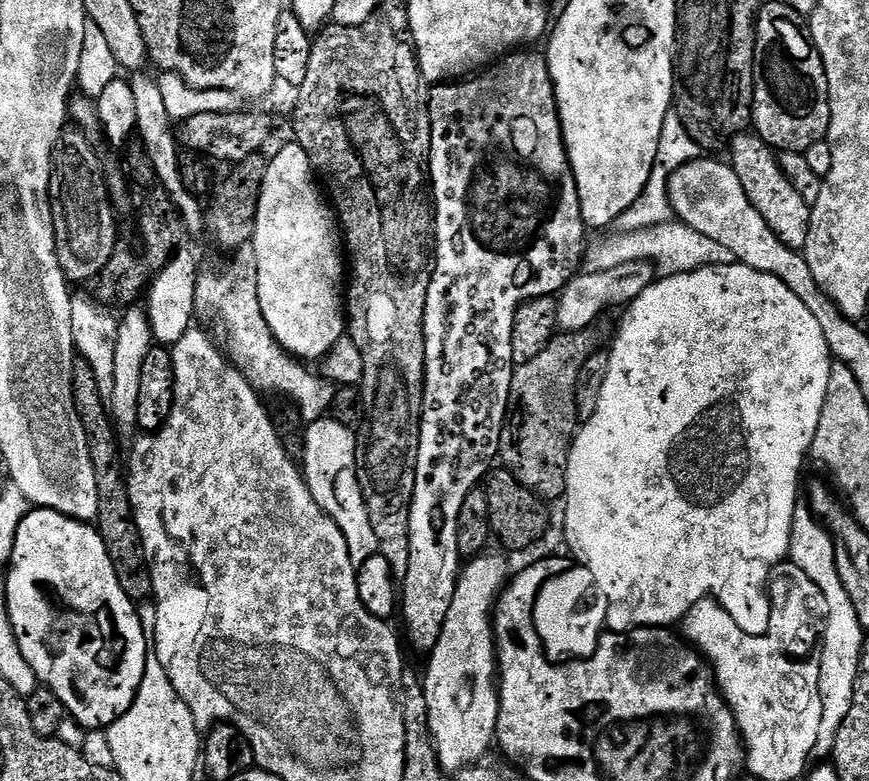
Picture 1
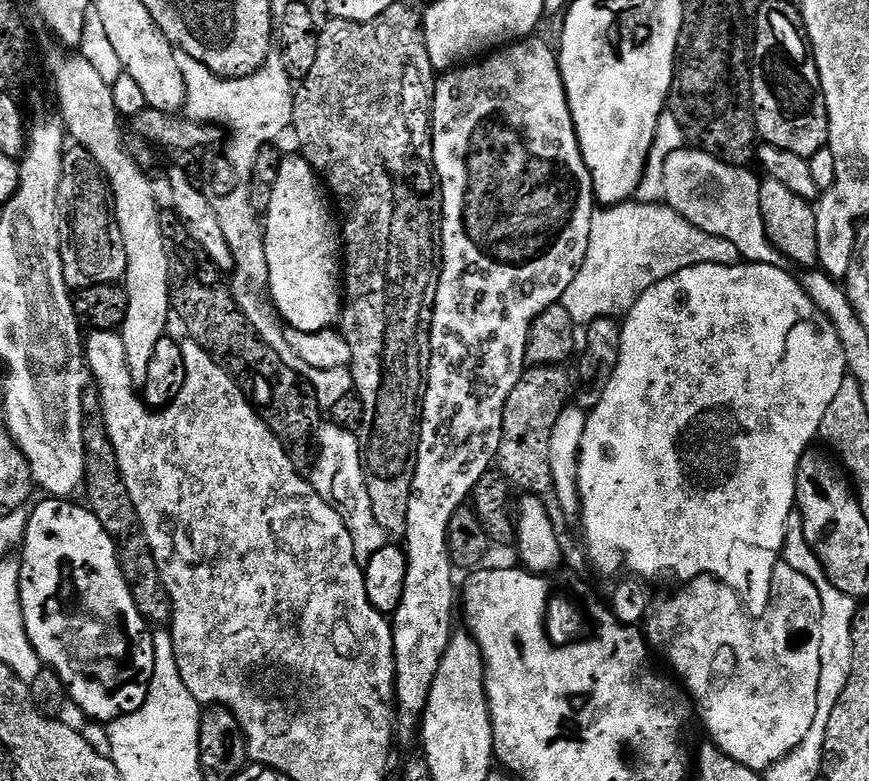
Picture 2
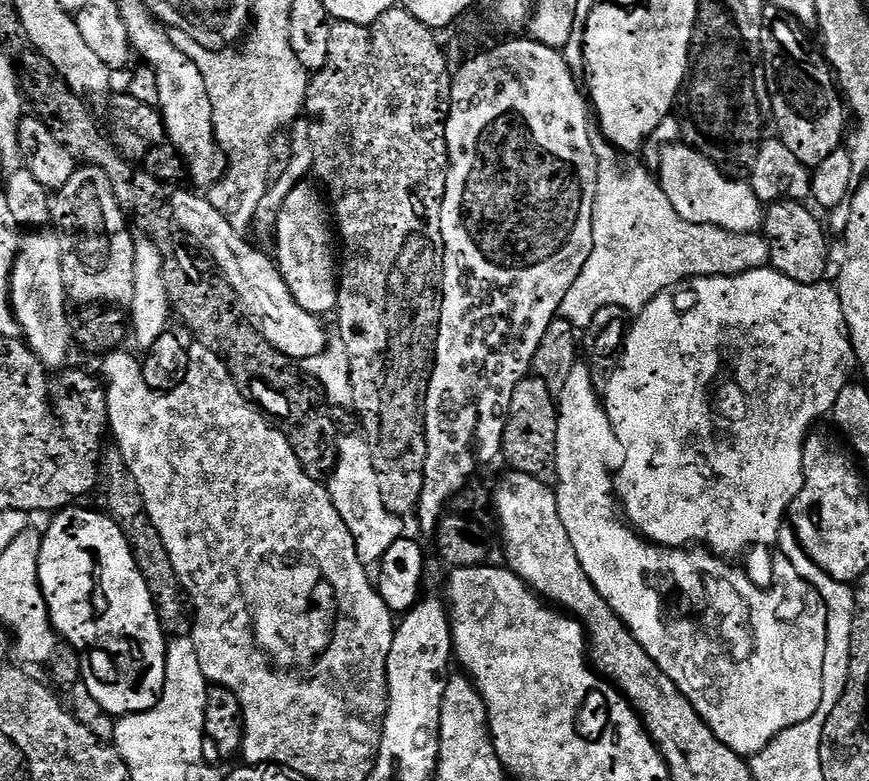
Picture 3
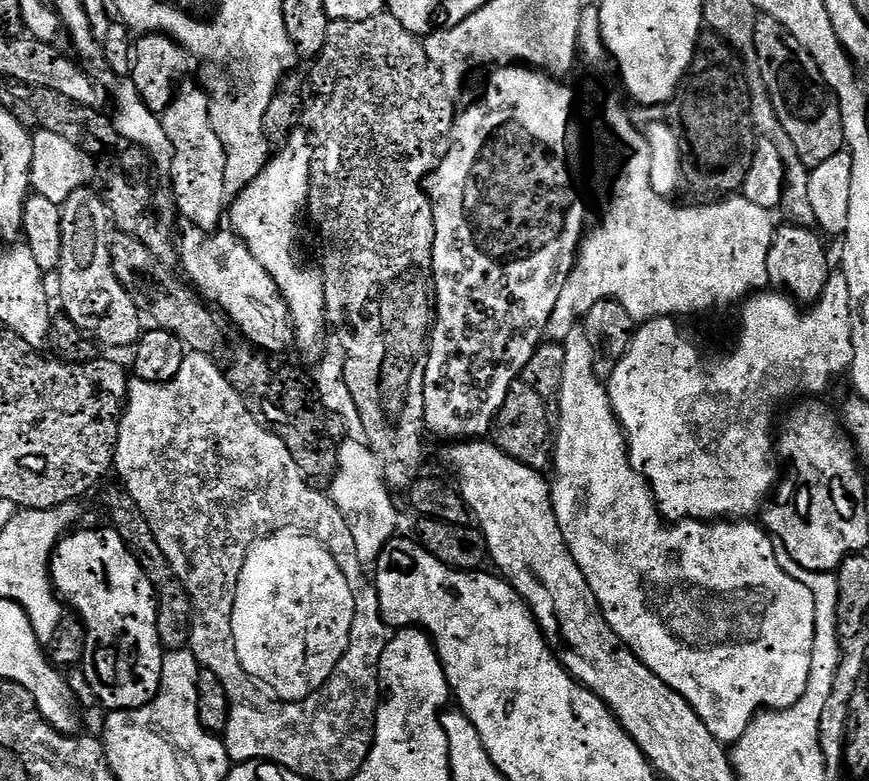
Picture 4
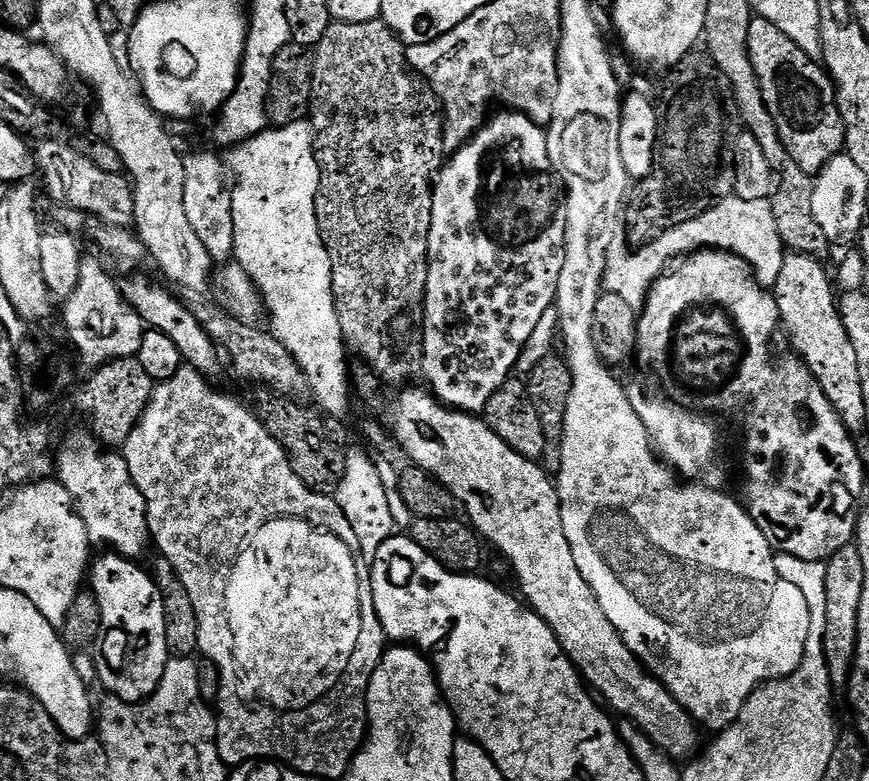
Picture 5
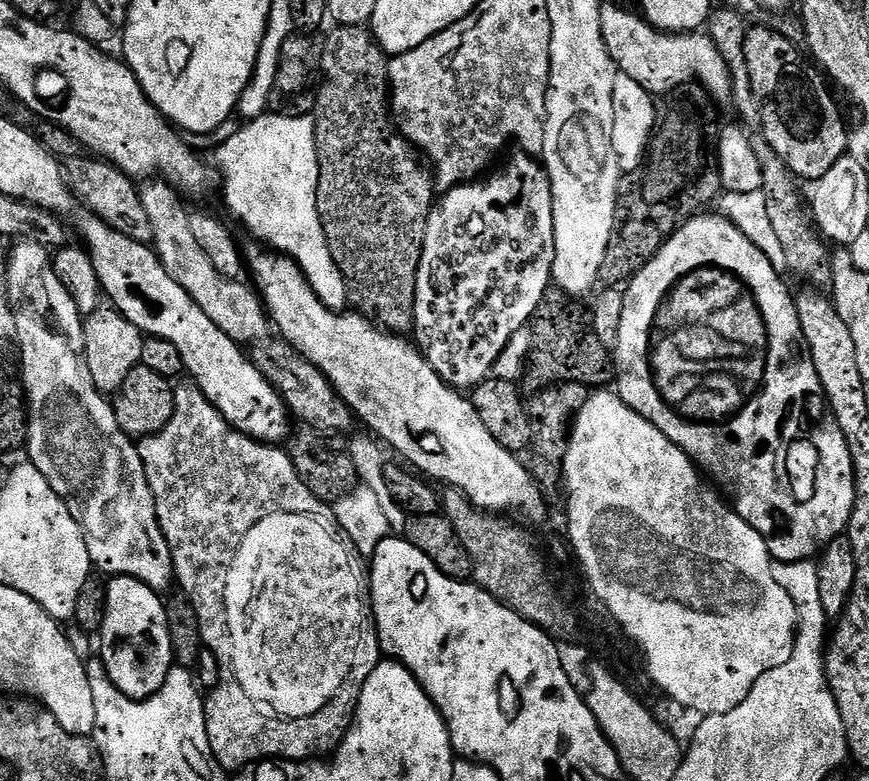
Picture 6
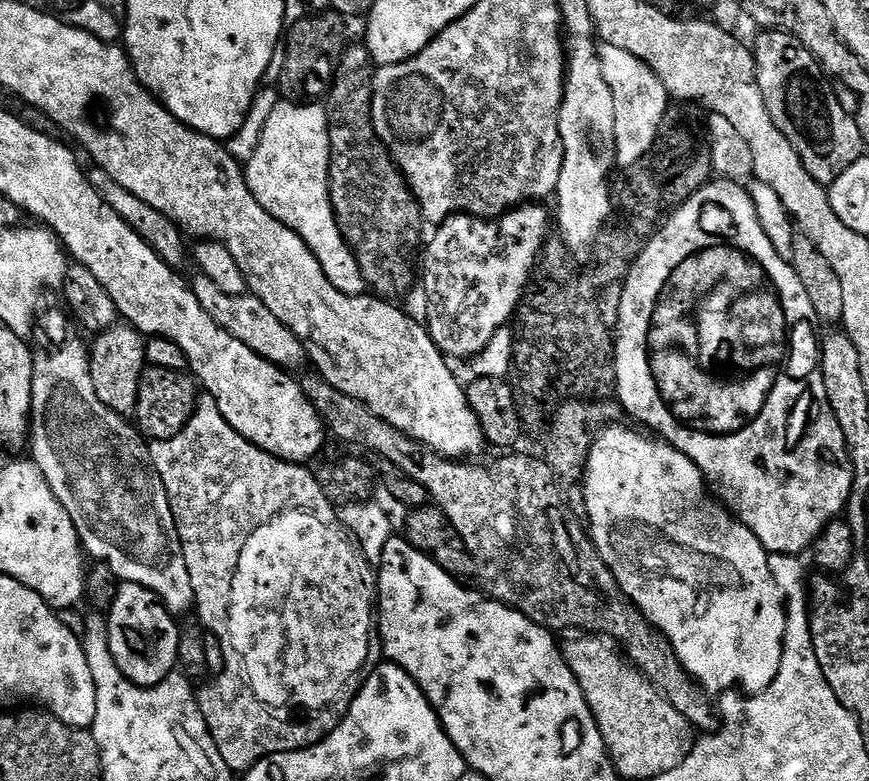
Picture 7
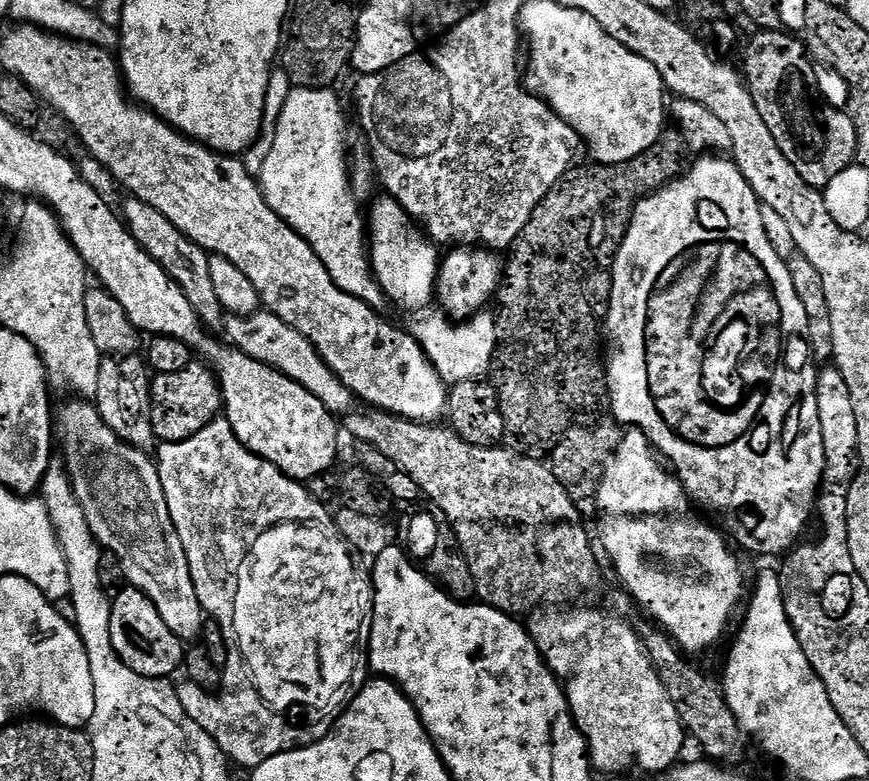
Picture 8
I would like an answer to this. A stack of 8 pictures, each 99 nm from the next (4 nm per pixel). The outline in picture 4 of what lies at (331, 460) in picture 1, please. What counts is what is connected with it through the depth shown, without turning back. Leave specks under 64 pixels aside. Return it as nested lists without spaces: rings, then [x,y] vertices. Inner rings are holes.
[[[345,439],[339,445],[338,451],[340,457],[338,458],[336,475],[330,481],[330,487],[332,487],[330,499],[336,505],[336,509],[343,514],[346,526],[350,526],[350,538],[354,538],[354,550],[358,550],[358,562],[365,566],[372,566],[380,559],[385,546],[397,535],[396,504],[392,501],[393,493],[390,491],[388,483],[384,480],[378,458],[374,455],[371,448]]]

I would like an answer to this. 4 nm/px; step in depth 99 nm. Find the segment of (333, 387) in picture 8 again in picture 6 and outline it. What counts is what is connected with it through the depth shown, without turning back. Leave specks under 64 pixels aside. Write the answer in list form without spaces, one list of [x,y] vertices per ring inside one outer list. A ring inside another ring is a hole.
[[[165,180],[147,181],[139,191],[140,201],[146,209],[149,233],[152,232],[152,241],[154,251],[159,257],[163,268],[174,282],[178,282],[180,286],[193,298],[195,304],[199,306],[204,314],[223,333],[225,333],[232,341],[241,346],[254,346],[265,341],[268,337],[268,328],[270,332],[270,320],[267,311],[263,305],[256,290],[251,285],[244,285],[240,280],[230,280],[215,270],[214,264],[210,262],[208,255],[203,253],[202,248],[194,239],[191,233],[190,214],[188,210],[184,210],[182,202],[184,202],[181,193]]]

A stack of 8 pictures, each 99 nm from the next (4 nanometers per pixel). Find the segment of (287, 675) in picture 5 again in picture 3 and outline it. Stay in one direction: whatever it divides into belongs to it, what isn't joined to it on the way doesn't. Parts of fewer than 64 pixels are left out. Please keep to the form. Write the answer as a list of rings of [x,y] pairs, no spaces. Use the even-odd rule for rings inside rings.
[[[315,563],[272,568],[260,580],[254,596],[254,635],[260,651],[280,670],[304,670],[319,660],[332,641],[336,601],[332,587],[322,582]]]

